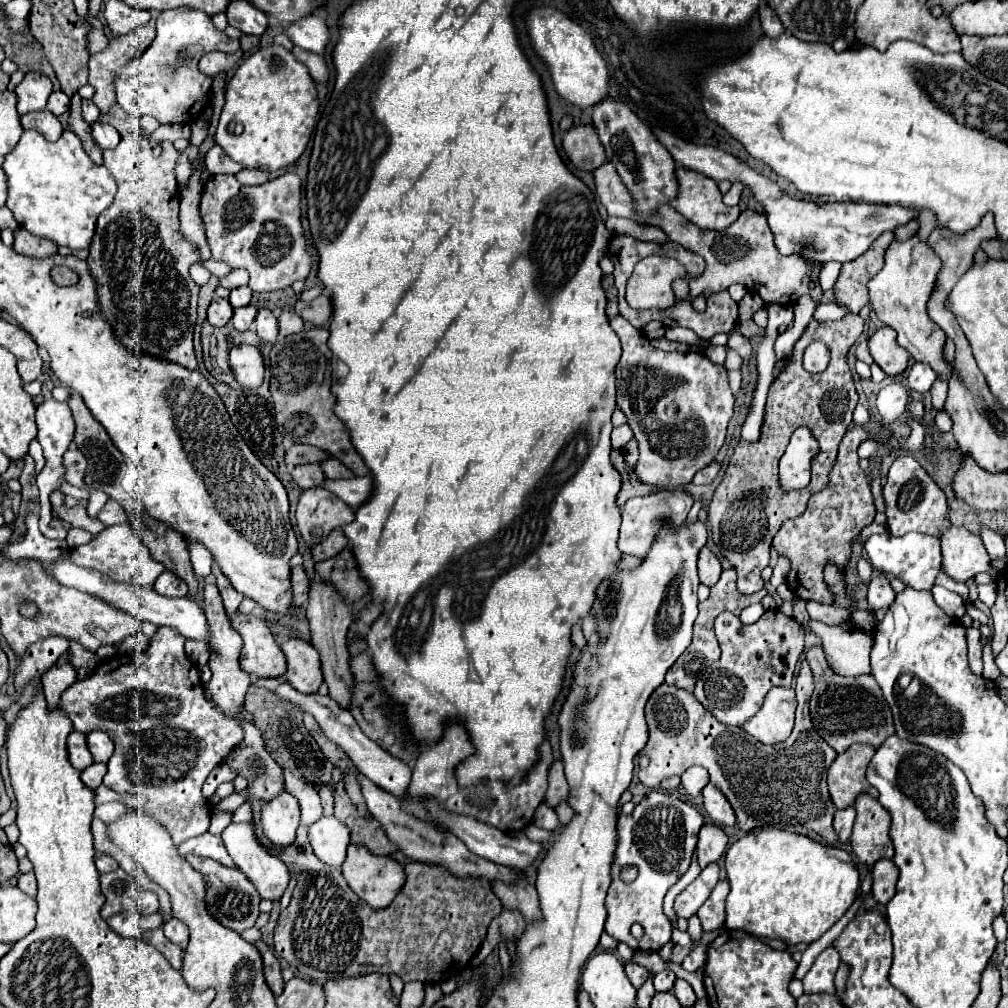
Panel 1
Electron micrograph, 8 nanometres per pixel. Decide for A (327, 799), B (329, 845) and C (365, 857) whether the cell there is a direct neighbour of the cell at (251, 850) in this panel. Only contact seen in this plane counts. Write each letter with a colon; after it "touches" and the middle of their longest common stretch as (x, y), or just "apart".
A: apart
B: apart
C: apart

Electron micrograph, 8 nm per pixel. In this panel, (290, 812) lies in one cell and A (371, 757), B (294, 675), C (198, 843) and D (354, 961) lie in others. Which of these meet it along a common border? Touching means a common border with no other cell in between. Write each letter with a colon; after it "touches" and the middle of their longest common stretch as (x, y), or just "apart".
A: apart
B: apart
C: apart
D: touches (293, 842)

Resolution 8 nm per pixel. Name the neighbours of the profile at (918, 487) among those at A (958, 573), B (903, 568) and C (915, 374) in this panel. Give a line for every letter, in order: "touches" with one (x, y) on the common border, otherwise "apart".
A: touches (942, 529)
B: touches (912, 531)
C: apart

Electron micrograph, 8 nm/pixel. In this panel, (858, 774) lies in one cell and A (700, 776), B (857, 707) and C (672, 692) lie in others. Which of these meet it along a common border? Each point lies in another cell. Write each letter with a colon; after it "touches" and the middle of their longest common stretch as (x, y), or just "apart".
A: apart
B: touches (858, 743)
C: touches (827, 784)

